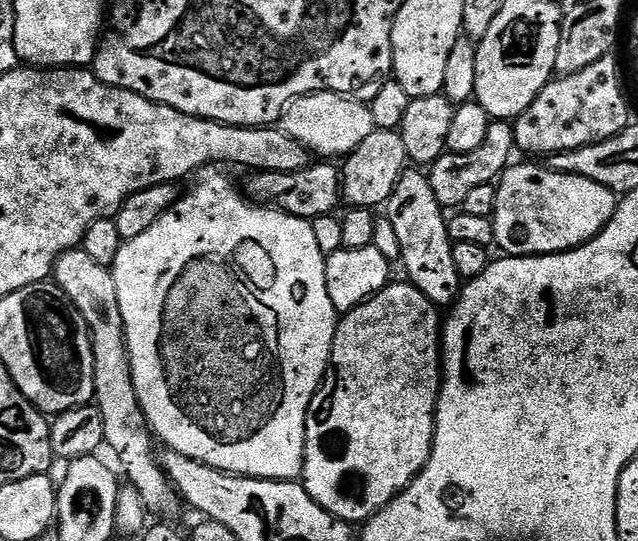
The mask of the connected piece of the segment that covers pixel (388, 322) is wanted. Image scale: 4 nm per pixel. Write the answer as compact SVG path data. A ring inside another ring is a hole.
M391 281L380 293L373 294L367 302L360 304L347 314L341 315L330 353L330 366L326 370L326 377L322 379L322 384L318 387L312 404L308 408L306 455L304 456L300 481L312 496L312 500L316 500L320 504L320 508L324 508L329 514L336 516L342 522L365 524L369 518L376 516L376 512L380 512L387 506L401 490L407 490L410 487L415 476L425 468L434 447L434 417L438 411L438 394L442 390L442 328L444 318L439 307L435 306L432 300L428 300L428 296L424 296L424 292L420 292L414 286L411 286L409 281L401 281Z

